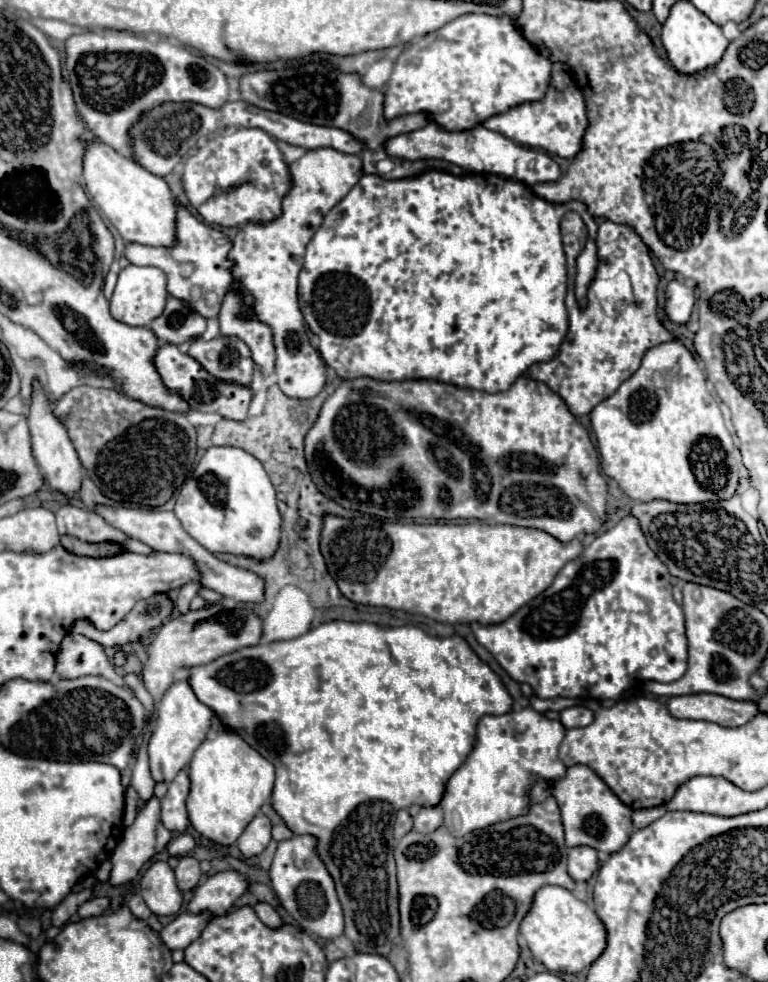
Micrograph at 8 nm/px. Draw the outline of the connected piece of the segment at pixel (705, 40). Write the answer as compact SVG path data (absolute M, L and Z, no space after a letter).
M681 1L673 5L669 19L663 23L661 41L663 41L663 47L667 49L667 57L673 63L673 67L685 75L693 75L707 67L717 65L723 59L725 49L729 47L729 41L723 37L721 27L715 25L697 7L693 7L691 1Z

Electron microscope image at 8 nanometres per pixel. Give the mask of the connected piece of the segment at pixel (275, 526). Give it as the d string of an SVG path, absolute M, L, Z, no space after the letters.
M211 447L179 489L175 515L183 529L211 553L271 559L281 541L281 515L261 463L237 447Z

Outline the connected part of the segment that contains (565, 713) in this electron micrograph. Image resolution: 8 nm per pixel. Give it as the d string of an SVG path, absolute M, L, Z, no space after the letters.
M575 705L575 707L569 707L569 709L563 709L561 711L561 723L571 729L571 727L585 727L593 721L593 711L589 707L581 707L581 705Z

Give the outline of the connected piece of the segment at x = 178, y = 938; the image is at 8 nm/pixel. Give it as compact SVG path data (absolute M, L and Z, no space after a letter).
M207 911L193 915L193 913L181 913L177 919L173 919L169 925L165 925L159 933L161 941L169 947L169 949L185 949L189 943L193 943L205 923L211 919L211 915Z

